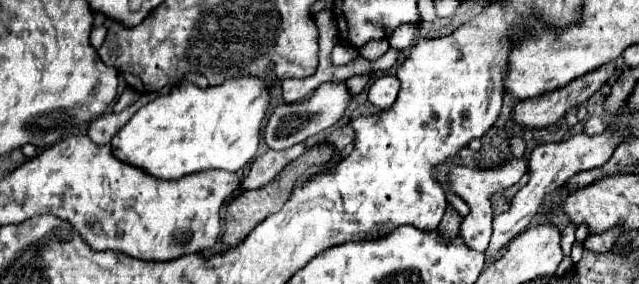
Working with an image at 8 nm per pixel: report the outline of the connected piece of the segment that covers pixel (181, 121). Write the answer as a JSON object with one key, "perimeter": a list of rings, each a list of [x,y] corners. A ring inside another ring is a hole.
{"perimeter":[[[235,77],[221,87],[199,89],[183,81],[179,89],[141,107],[113,137],[113,155],[157,179],[179,179],[197,171],[239,171],[255,155],[263,119],[269,107],[269,89],[257,77]]]}

